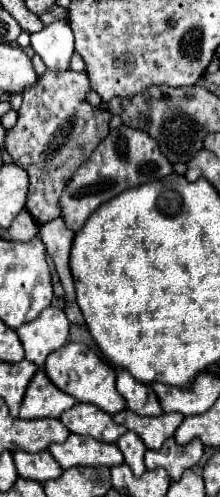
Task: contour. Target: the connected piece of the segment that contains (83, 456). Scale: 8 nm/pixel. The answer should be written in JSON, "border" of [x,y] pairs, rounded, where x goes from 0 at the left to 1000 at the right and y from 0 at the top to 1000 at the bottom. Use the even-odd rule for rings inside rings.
{"border":[[[314,873],[277,893],[232,893],[223,909],[305,946],[332,938],[541,938],[559,934],[559,913],[532,893],[486,893],[414,877]]]}

